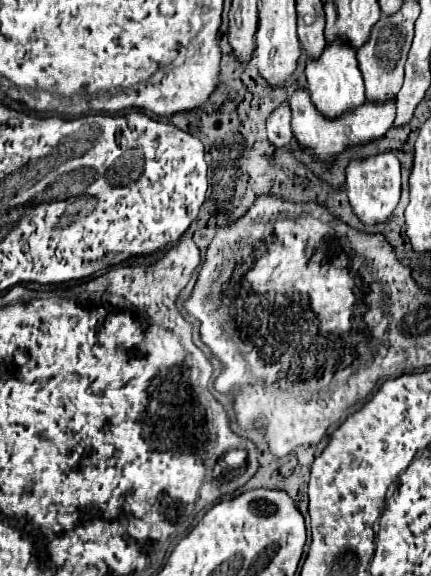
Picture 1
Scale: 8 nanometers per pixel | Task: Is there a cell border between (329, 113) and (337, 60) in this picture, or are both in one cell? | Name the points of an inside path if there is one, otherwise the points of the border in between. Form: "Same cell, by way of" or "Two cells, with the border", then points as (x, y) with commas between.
Same cell, by way of (332, 86)

